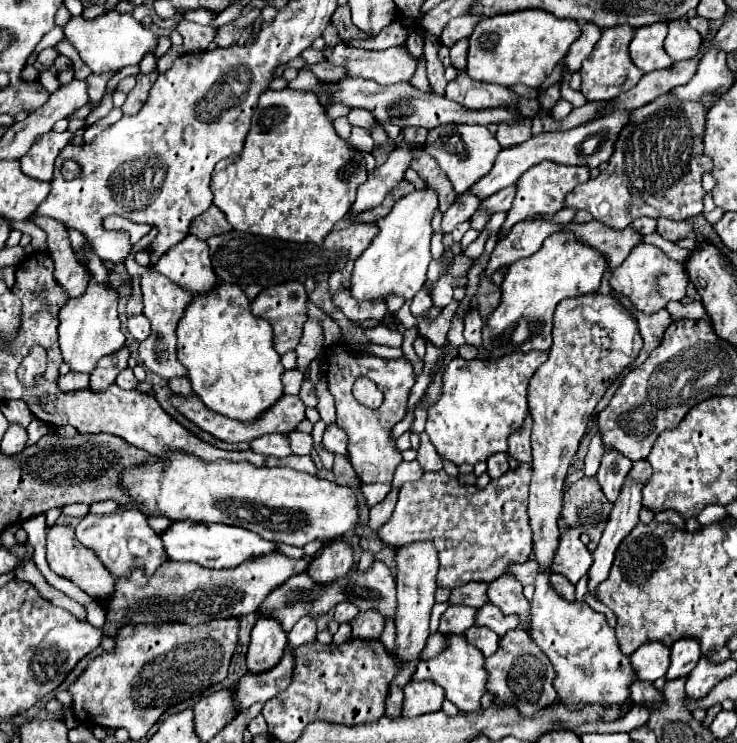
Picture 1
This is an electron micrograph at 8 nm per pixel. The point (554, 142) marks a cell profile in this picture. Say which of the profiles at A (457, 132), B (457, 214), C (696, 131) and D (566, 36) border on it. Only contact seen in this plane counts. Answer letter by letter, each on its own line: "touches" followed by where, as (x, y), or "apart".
A: touches (488, 171)
B: touches (474, 195)
C: touches (619, 136)
D: apart

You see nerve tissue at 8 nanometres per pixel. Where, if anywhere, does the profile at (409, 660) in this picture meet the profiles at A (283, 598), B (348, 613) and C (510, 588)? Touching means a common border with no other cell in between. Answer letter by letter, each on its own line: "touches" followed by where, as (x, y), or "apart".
A: touches (396, 595)
B: apart
C: apart

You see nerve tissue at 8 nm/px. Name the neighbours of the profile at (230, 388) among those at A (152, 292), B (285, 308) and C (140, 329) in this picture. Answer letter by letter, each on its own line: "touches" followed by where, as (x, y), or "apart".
A: touches (176, 337)
B: touches (269, 323)
C: apart

